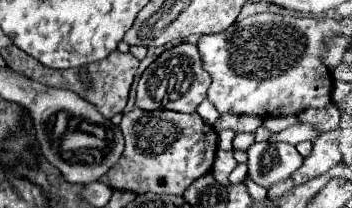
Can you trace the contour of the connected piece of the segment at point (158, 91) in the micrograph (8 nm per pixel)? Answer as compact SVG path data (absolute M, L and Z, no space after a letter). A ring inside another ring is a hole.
M181 43L165 53L161 53L143 73L137 85L137 107L139 109L163 109L163 87L165 89L165 109L177 113L193 113L197 105L207 97L207 89L211 85L211 77L201 67L199 51L191 43ZM167 93L169 93L169 107L167 107Z

